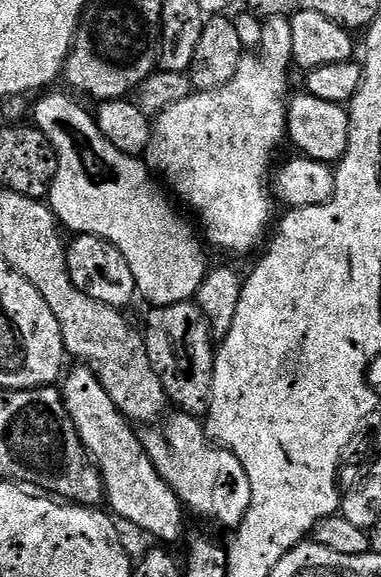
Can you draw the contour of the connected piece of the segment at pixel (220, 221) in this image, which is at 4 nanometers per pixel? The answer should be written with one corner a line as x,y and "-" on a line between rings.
288,16
268,17
262,23
260,47
255,54
242,55
231,82
215,90
190,92
187,98
175,102
175,106
167,106
167,110
160,112
151,124
147,160
152,171
158,177
161,175
173,187
174,194
197,211
204,239
209,239
225,252
245,252
255,247
269,224
269,192
265,189
265,175
269,172
273,151
287,136
285,91
289,88
289,68
293,64
289,22

